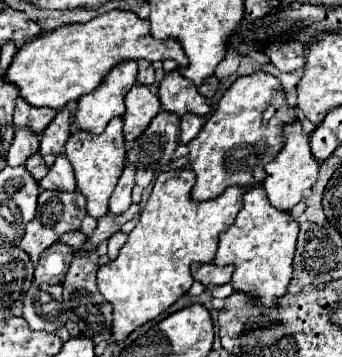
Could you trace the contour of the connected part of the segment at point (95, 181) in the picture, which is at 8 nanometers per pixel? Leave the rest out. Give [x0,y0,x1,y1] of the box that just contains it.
[65,117,127,219]

